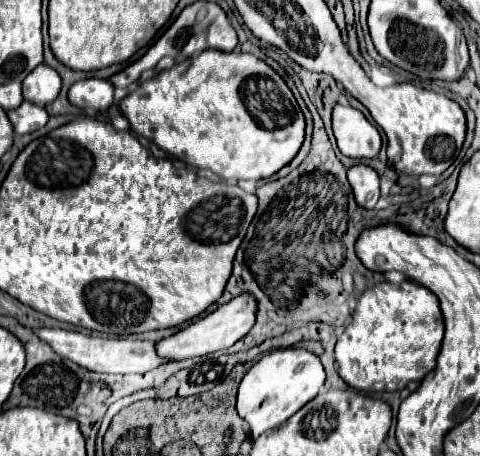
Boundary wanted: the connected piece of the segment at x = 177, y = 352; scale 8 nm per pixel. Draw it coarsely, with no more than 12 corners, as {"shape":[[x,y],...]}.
{"shape":[[252,295],[160,339],[156,353],[180,361],[222,351],[256,321]]}

